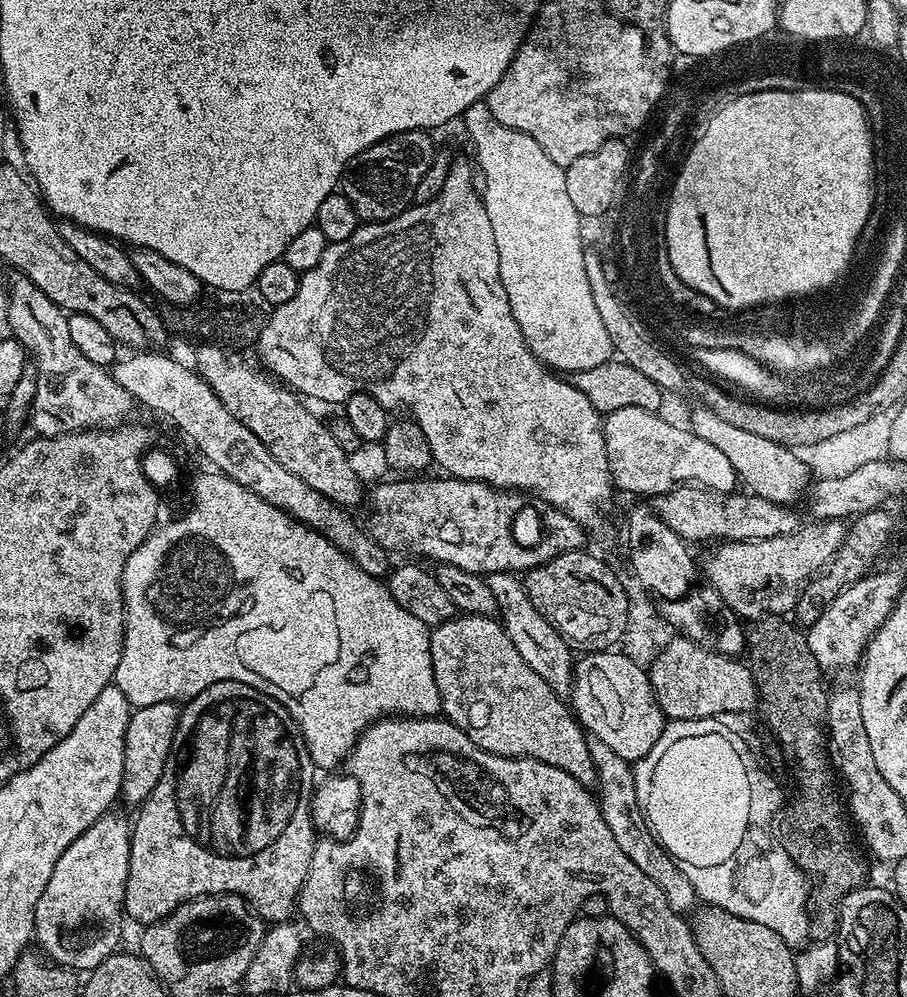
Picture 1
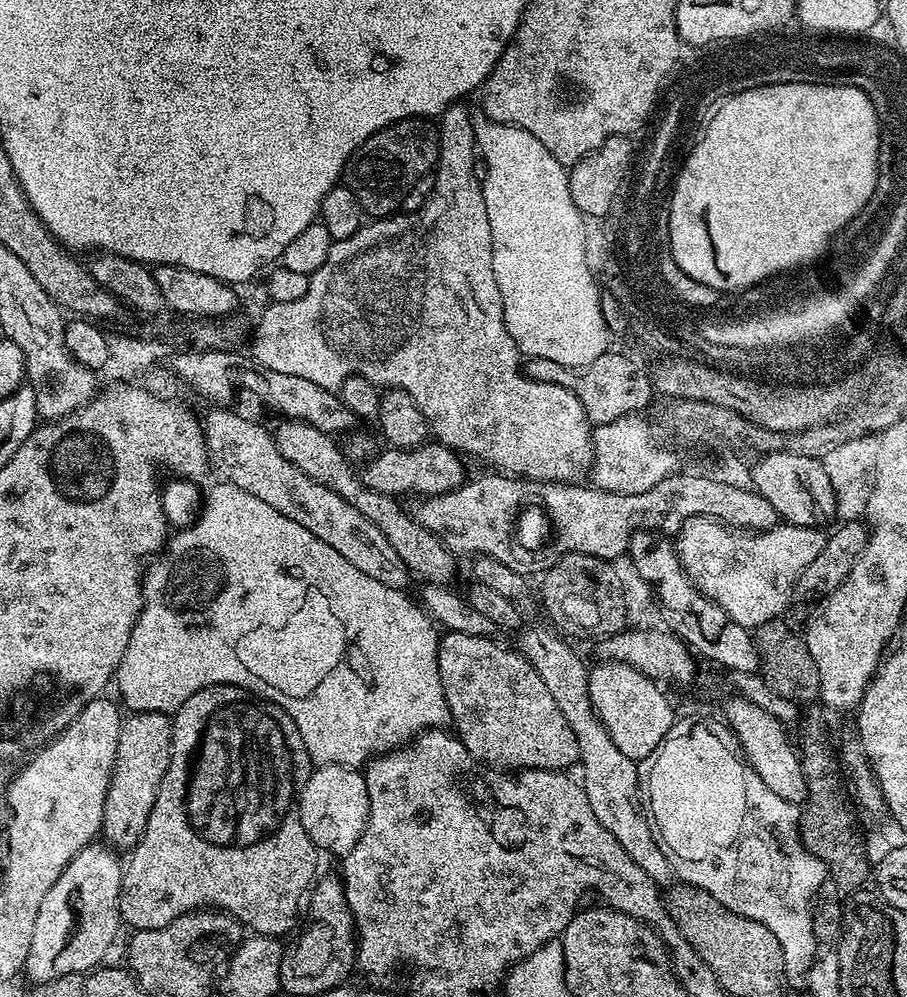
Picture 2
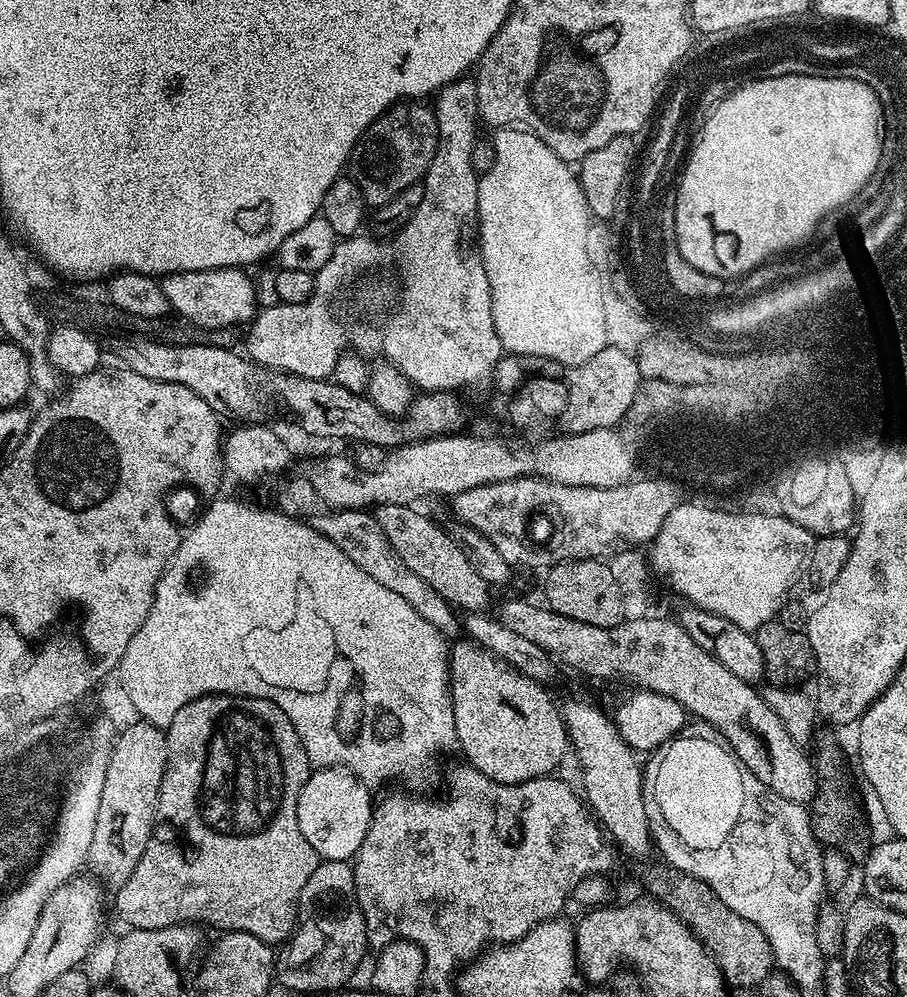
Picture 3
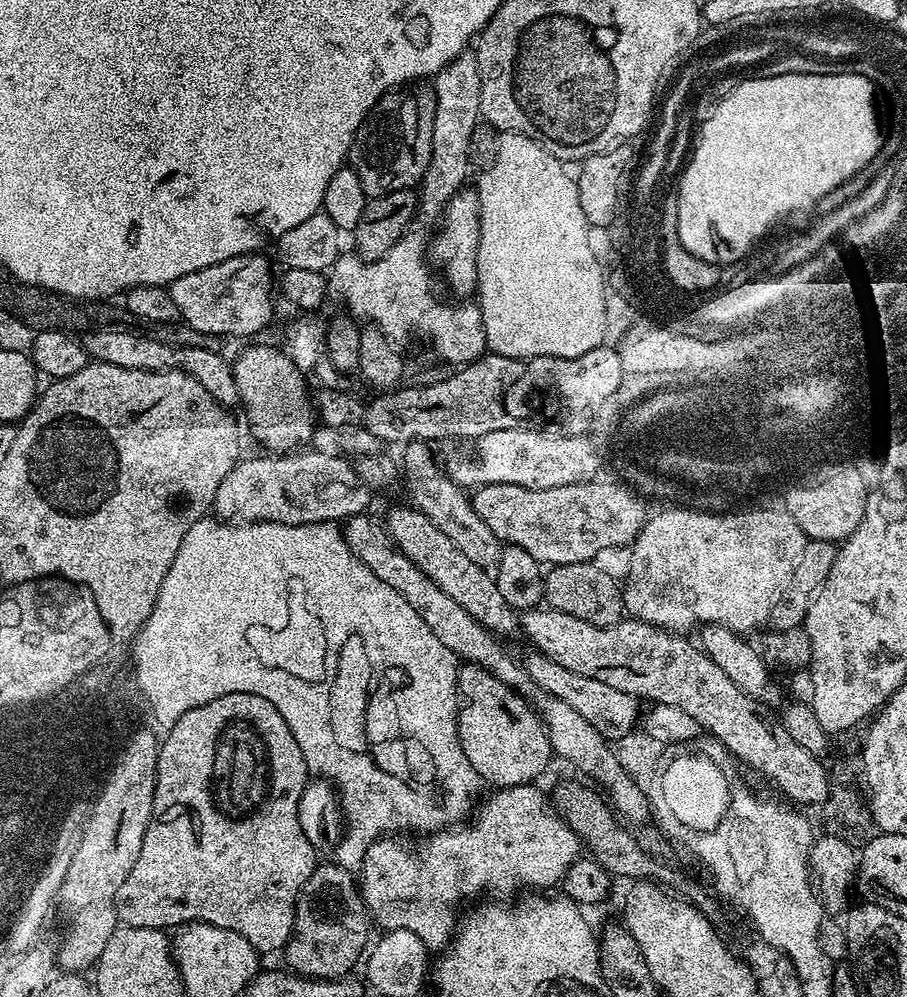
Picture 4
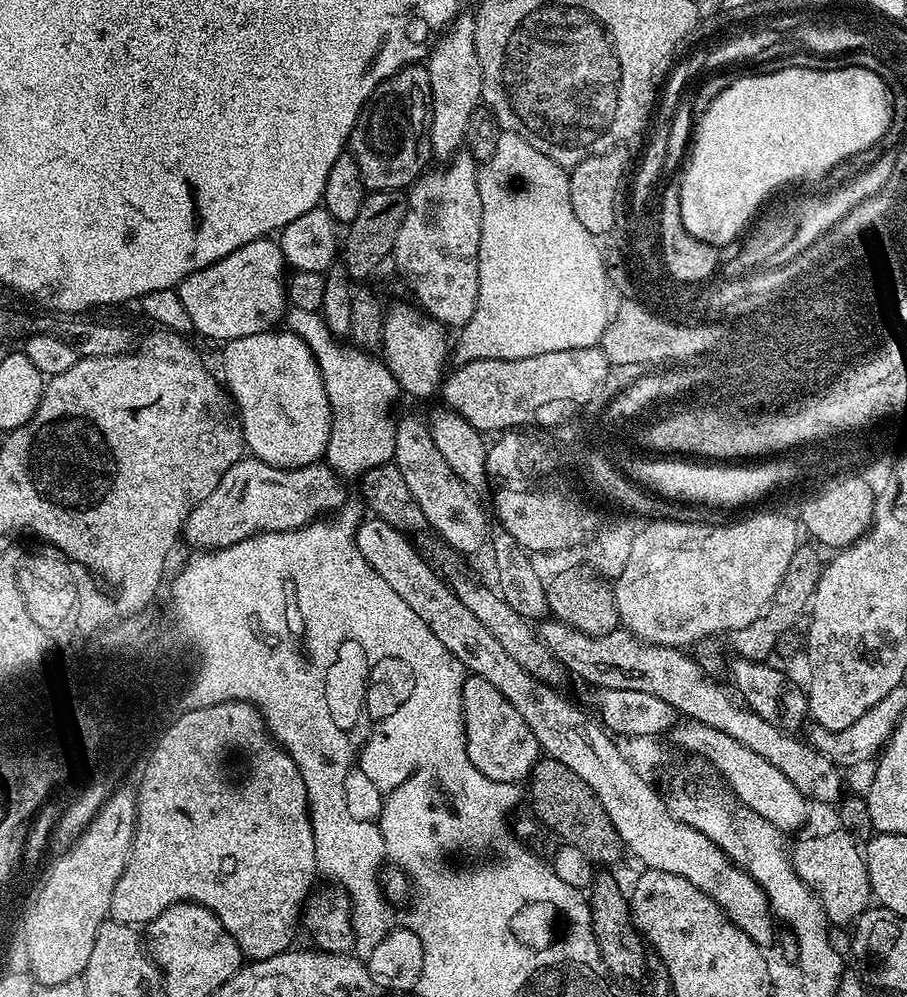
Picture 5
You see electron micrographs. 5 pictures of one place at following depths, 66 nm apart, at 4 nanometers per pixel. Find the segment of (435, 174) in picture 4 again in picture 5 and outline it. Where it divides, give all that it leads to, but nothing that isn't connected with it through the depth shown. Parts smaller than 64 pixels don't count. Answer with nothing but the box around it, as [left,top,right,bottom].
[426,15,482,161]

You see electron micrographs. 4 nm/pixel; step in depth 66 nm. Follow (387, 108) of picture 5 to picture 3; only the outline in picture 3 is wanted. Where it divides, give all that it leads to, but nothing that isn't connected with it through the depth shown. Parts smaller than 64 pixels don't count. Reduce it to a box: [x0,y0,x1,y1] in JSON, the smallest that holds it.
[347,102,436,208]

